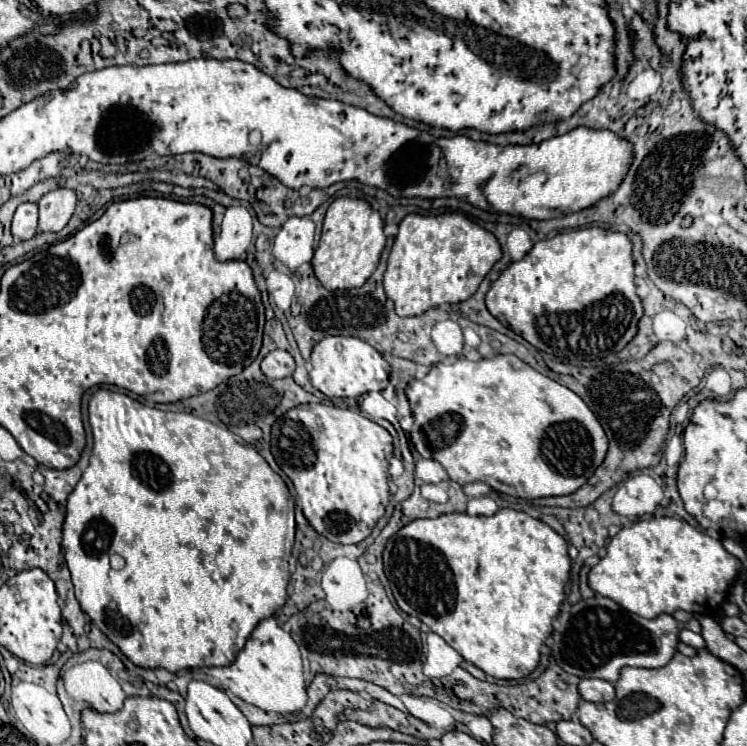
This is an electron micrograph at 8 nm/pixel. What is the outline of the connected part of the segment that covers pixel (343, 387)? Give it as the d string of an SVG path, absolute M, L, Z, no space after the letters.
M324 337L312 349L312 371L310 383L322 391L328 399L332 397L360 397L370 391L382 391L388 387L390 365L386 359L366 341L358 337Z

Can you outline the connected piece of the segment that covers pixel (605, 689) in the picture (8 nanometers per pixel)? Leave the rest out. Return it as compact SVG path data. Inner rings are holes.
M582 679L578 683L578 693L584 701L602 703L614 699L614 685L602 679Z

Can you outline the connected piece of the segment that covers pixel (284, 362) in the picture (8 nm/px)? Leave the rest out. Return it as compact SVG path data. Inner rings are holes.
M276 349L262 359L262 373L270 379L284 379L294 373L294 359L288 351Z

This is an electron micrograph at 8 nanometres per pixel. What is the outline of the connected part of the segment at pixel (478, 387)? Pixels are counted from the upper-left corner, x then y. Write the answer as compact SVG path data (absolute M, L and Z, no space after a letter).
M496 355L492 359L480 359L476 363L468 361L468 359L458 359L454 363L436 363L422 381L414 381L408 387L406 395L408 395L408 401L410 401L412 415L414 415L414 425L424 435L424 440L414 440L410 433L411 441L417 444L415 449L424 458L436 459L446 469L448 477L452 481L460 483L460 485L468 485L468 483L474 483L474 481L484 481L498 493L524 497L524 499L570 495L576 489L580 489L592 477L592 473L604 461L604 455L606 455L606 449L608 449L606 433L604 433L600 421L596 419L596 415L588 409L588 405L576 393L572 393L568 387L564 387L564 385L552 381L550 377L534 371L530 365L520 361L516 355Z

